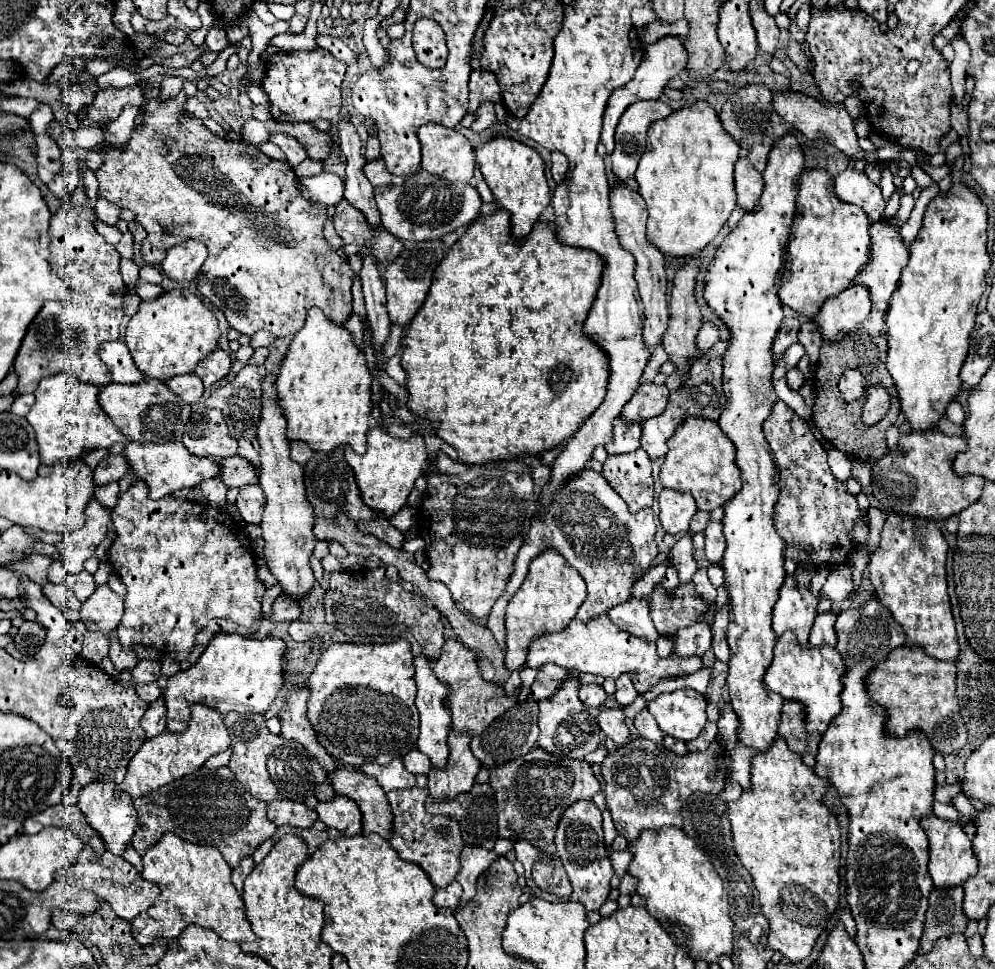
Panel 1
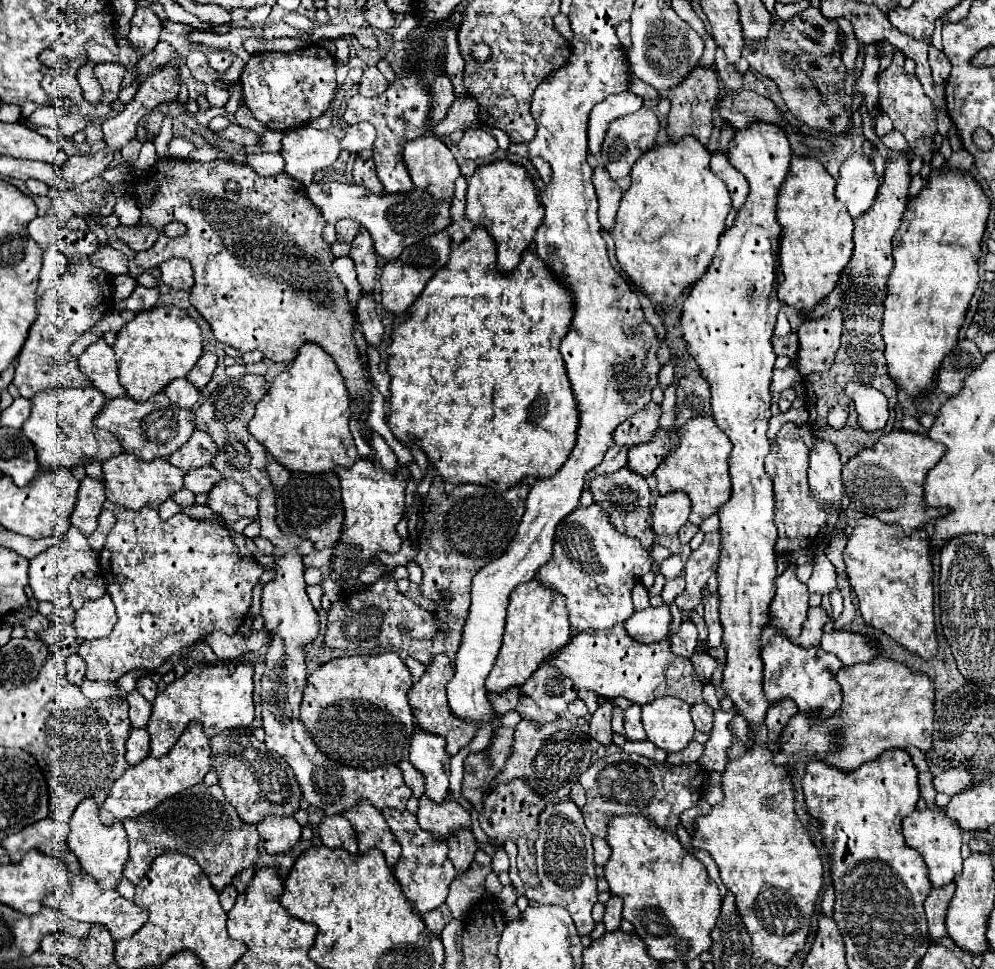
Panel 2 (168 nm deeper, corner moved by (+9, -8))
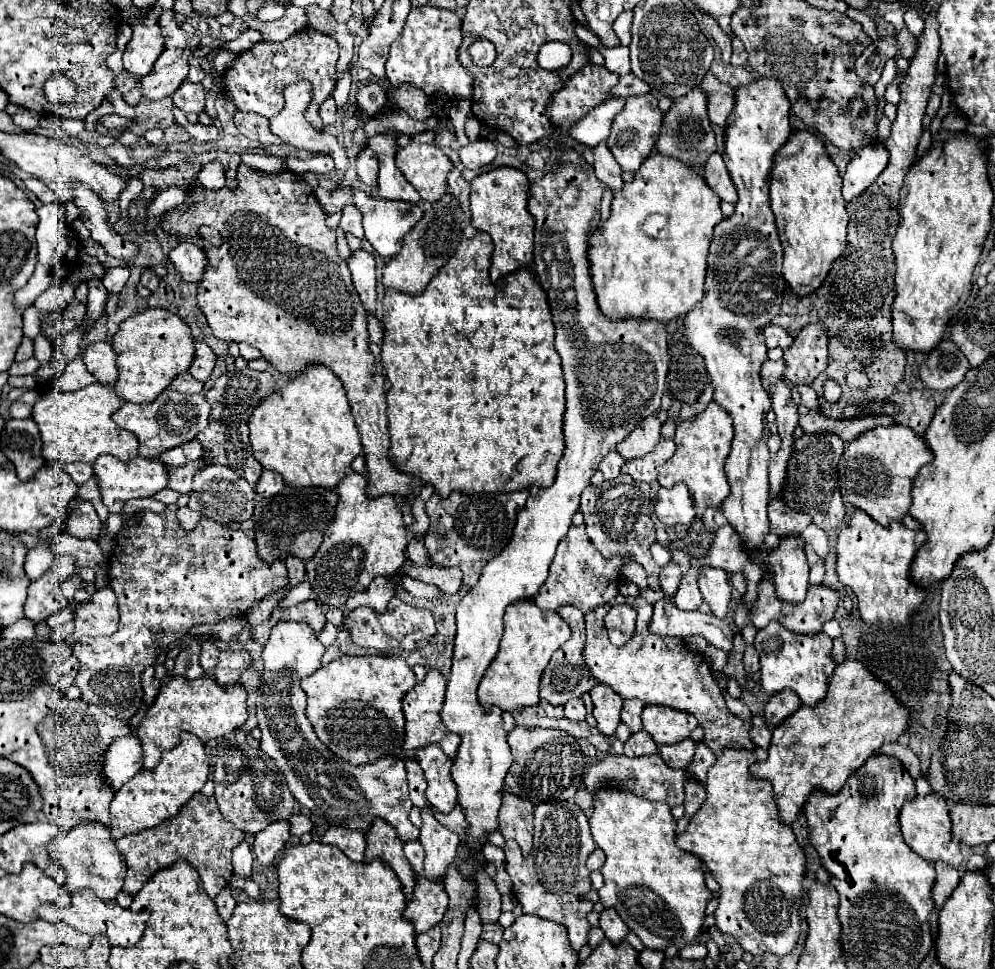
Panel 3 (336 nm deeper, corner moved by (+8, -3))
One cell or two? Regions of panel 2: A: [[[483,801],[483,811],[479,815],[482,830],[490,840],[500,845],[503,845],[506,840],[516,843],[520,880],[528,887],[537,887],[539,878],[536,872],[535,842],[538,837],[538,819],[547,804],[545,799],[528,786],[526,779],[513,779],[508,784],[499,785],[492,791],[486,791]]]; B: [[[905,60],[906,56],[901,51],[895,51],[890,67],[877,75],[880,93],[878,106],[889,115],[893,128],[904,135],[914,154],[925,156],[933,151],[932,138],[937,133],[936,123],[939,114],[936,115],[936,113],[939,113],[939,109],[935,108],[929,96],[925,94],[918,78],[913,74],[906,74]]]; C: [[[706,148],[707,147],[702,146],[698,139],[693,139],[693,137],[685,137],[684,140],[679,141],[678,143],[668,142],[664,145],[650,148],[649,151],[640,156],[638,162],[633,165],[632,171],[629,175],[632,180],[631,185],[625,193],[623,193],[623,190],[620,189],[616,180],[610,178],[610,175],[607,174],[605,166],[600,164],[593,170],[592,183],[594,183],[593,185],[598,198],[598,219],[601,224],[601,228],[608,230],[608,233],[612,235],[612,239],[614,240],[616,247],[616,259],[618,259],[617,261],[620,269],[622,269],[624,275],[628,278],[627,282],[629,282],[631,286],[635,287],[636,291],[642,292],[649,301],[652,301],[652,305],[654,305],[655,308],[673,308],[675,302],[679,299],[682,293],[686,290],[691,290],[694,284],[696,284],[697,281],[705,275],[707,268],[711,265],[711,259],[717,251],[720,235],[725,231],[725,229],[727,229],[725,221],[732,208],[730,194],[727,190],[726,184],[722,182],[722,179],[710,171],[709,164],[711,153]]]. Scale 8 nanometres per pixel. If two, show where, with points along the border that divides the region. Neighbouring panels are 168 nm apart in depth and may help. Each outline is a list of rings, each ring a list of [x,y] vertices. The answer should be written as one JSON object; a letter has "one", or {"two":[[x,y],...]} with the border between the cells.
{"A":"one","B":"one","C":{"two":[[623,193],[616,212],[609,230]]}}

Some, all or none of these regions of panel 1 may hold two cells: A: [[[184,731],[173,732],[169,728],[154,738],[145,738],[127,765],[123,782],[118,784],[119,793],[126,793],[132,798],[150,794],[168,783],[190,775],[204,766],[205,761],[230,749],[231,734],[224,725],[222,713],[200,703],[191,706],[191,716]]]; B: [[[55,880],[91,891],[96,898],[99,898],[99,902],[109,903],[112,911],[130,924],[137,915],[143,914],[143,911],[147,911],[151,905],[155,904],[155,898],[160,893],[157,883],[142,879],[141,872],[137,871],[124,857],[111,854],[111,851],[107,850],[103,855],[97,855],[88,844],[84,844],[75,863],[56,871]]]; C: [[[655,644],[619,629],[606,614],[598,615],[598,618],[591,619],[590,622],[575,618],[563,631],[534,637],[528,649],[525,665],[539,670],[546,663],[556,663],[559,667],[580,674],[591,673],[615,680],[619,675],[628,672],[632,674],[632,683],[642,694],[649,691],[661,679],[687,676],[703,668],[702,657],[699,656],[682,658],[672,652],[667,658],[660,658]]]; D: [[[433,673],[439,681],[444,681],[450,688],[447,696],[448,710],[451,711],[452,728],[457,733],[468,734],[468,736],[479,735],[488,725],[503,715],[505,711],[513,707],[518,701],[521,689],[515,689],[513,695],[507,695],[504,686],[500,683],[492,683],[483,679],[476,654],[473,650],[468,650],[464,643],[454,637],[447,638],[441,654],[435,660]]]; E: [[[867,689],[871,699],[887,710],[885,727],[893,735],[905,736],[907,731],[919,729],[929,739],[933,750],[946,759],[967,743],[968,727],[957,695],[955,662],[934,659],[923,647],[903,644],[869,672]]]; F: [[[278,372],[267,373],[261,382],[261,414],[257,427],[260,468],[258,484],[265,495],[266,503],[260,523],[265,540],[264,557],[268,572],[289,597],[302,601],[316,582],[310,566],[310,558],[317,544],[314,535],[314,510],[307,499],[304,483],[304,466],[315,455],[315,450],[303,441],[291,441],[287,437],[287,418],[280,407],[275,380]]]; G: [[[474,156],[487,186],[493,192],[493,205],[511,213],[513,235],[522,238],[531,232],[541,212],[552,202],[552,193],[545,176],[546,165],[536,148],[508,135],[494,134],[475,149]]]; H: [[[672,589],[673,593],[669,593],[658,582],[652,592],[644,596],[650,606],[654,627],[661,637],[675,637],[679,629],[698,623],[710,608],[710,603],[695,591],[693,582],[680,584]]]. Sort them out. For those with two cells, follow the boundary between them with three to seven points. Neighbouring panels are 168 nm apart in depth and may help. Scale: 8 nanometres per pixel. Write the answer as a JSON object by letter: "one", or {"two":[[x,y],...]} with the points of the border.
{"A":"one","B":"one","C":"one","D":"one","E":"one","F":{"two":[[291,441],[289,443],[290,456],[303,466]]},"G":"one","H":"one"}

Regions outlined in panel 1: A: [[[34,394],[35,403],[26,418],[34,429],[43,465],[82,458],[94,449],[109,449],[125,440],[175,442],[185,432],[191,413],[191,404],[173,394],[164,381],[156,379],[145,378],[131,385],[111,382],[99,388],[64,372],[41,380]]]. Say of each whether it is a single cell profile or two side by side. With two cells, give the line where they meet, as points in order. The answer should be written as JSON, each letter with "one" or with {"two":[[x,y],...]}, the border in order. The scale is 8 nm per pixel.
{"A":{"two":[[100,388],[97,393],[97,401],[100,408],[126,439]]}}

